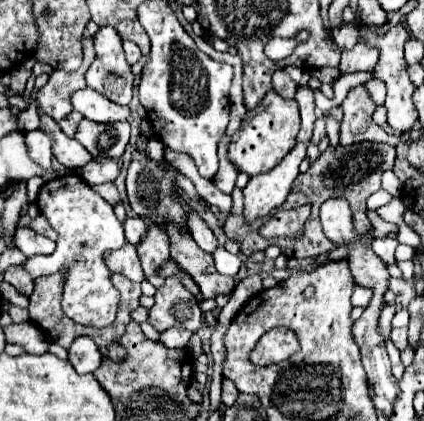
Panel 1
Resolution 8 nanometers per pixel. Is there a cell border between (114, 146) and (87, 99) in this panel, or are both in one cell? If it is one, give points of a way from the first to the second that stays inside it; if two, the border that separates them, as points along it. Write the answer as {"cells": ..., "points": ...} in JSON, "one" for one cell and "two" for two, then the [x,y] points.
{"cells":"two","points":[[83,119],[88,119],[89,121],[97,123],[114,123],[119,121],[126,121]]}

